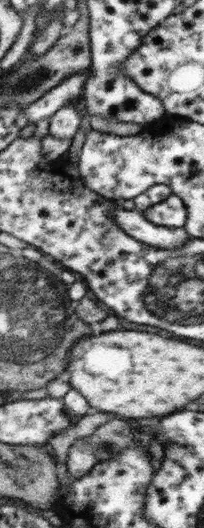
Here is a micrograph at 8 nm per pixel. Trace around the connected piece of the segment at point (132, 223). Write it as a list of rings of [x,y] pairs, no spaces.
[[[117,202],[111,210],[120,229],[136,241],[160,250],[174,249],[188,243],[188,233],[185,229],[176,229],[176,227],[168,229],[154,225],[136,208],[128,211]]]

